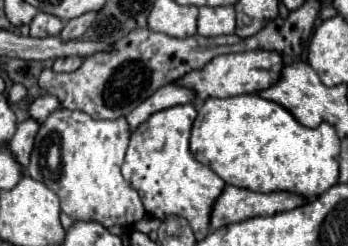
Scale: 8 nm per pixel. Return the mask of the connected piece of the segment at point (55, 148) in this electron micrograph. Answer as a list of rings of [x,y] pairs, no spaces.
[[[56,109],[38,129],[28,175],[60,197],[60,209],[72,221],[98,221],[104,227],[120,225],[130,229],[146,211],[140,195],[120,173],[128,141],[130,129],[124,117],[96,121],[82,111]]]

